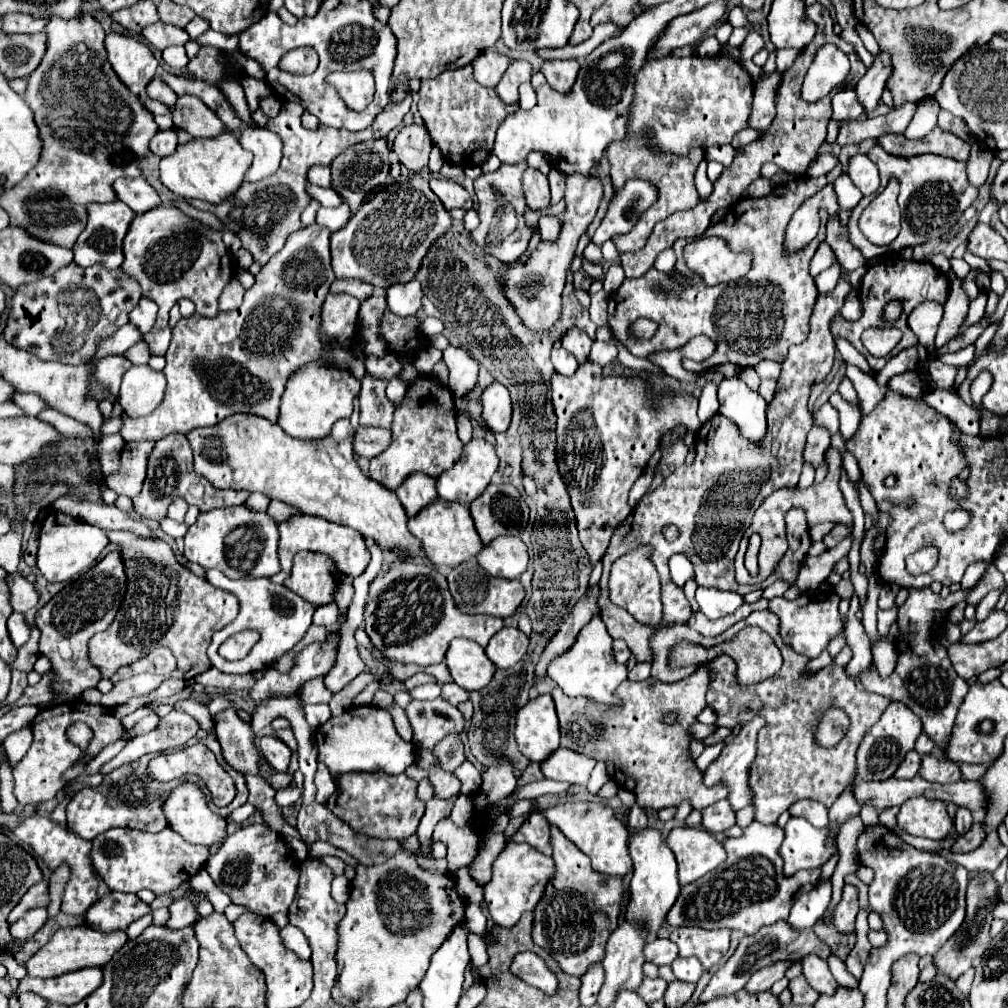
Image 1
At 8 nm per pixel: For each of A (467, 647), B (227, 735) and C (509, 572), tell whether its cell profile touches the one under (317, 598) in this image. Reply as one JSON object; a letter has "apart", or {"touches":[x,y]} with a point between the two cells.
{"A":"apart","B":"apart","C":"apart"}

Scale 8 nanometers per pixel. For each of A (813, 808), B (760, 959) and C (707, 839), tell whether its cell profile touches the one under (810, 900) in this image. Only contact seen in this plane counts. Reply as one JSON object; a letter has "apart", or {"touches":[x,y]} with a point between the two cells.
{"A":"apart","B":{"touches":[797,928]},"C":"apart"}

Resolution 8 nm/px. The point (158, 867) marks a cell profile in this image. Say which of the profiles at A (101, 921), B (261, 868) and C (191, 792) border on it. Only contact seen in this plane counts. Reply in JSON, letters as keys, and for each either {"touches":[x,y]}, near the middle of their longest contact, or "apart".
{"A":{"touches":[123,891]},"B":{"touches":[207,859]},"C":{"touches":[188,841]}}

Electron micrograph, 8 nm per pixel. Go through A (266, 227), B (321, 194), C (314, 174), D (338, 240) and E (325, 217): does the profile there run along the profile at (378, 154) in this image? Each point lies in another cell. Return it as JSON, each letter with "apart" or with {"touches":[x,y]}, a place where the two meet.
{"A":{"touches":[354,144]},"B":{"touches":[337,193]},"C":{"touches":[330,176]},"D":{"touches":[368,198]},"E":{"touches":[348,205]}}

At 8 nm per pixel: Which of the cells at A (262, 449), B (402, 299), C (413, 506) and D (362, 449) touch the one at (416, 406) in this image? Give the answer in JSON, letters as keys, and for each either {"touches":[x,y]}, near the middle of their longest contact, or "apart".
{"A":{"touches":[381,484]},"B":"apart","C":{"touches":[415,473]},"D":{"touches":[386,448]}}

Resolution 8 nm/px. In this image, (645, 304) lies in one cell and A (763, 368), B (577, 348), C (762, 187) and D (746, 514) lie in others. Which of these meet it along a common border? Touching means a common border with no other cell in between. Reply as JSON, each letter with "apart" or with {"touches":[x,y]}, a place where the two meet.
{"A":{"touches":[768,359]},"B":"apart","C":{"touches":[758,196]},"D":{"touches":[808,334]}}

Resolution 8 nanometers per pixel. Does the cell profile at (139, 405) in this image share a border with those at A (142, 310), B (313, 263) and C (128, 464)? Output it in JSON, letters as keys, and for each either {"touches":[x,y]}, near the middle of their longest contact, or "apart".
{"A":"apart","B":{"touches":[157,405]},"C":"apart"}

